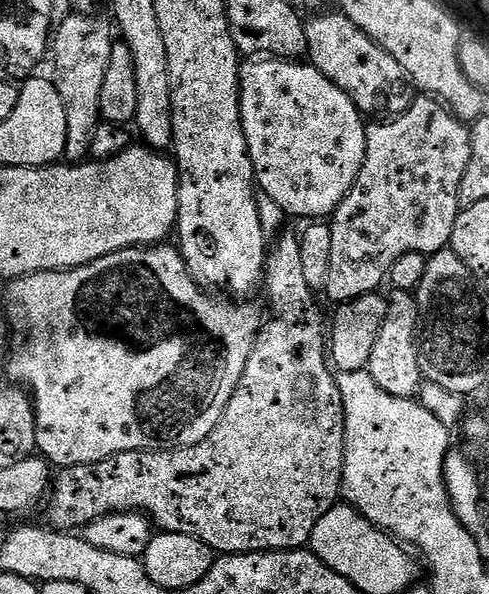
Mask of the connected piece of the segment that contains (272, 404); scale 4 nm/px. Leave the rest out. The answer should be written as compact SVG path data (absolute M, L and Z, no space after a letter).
M289 229L282 230L268 244L263 272L263 291L265 287L265 295L269 298L269 320L266 323L264 320L263 326L260 328L253 352L247 361L247 369L241 378L241 384L235 389L231 401L227 401L227 409L215 425L215 429L211 429L211 433L207 433L207 437L203 437L203 441L199 441L195 445L167 447L160 451L128 451L112 455L98 463L88 463L87 465L58 470L52 476L51 490L47 495L47 504L49 503L47 523L50 528L73 533L104 515L123 513L124 511L140 511L148 516L154 528L202 539L213 552L221 555L246 555L256 551L295 551L308 544L315 525L319 525L319 517L323 517L323 513L327 513L332 507L338 506L339 500L342 498L341 482L345 468L345 406L343 405L343 397L339 393L337 375L331 370L331 355L327 350L327 315L321 312L321 307L317 304L318 296L307 285L303 273L303 256L299 249L300 244L300 234L296 230L293 232Z

